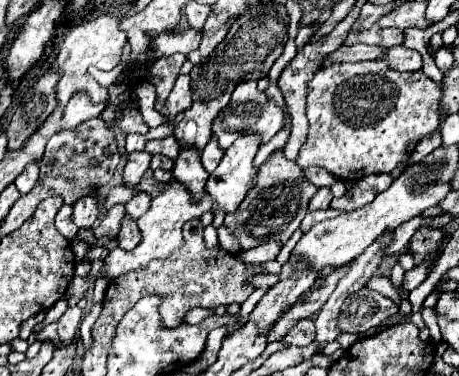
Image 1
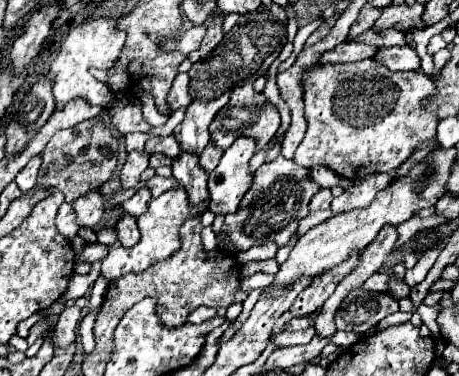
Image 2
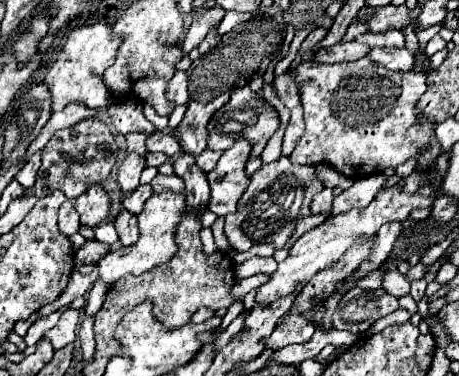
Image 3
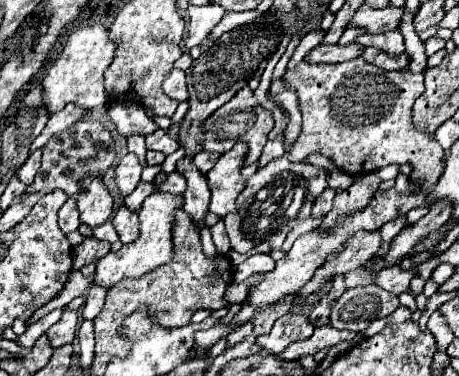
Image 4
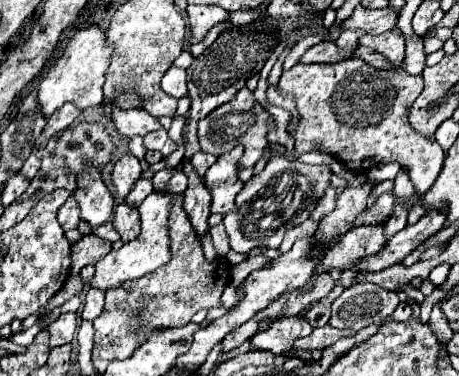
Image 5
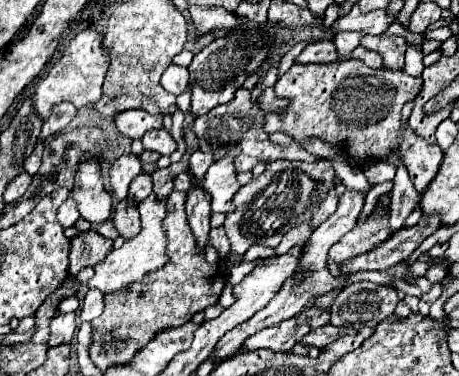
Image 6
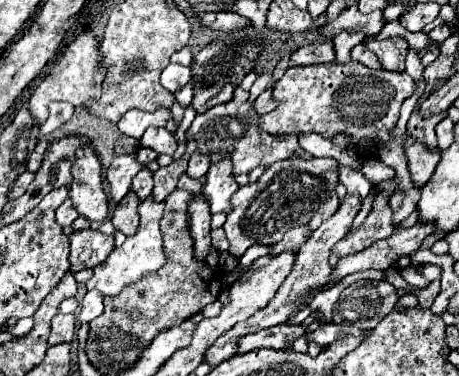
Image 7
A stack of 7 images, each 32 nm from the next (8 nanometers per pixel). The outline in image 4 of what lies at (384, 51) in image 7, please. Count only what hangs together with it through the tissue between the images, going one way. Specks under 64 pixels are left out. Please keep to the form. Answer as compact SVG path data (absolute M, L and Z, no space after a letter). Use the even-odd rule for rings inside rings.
M392 30L392 32L384 32L384 34L362 34L358 38L358 42L364 46L380 48L394 56L396 56L396 52L404 52L404 38L402 38L400 30Z

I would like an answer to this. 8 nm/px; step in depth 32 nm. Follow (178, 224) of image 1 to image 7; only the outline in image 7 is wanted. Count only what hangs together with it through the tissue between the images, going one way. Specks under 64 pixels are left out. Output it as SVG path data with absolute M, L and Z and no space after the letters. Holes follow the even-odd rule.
M148 196L146 200L140 202L138 212L140 212L140 228L138 228L138 232L134 236L126 238L126 242L120 248L114 248L110 252L110 256L102 264L98 264L94 268L94 276L86 284L88 290L98 290L104 296L114 296L124 286L128 286L132 282L138 282L140 278L144 278L150 272L156 272L158 268L164 266L166 256L164 256L164 250L162 250L164 240L162 240L162 232L160 232L160 220L164 216L164 202L154 202L152 196Z

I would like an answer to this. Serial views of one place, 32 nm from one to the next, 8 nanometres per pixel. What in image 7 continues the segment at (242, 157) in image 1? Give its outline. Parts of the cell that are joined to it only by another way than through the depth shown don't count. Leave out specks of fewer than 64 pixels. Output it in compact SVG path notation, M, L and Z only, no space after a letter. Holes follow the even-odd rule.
M230 156L212 164L208 174L206 174L202 196L208 200L212 214L214 212L226 212L228 214L232 210L230 198L240 188L234 180L234 174L232 174L232 160L228 160L228 158Z

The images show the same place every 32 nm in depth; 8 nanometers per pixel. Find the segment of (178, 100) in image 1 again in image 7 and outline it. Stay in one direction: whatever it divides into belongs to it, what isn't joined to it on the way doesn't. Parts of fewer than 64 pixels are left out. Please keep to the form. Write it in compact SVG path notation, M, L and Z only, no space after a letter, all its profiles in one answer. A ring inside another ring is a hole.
M170 64L166 66L166 70L162 72L162 86L168 90L168 92L178 92L184 84L190 82L190 68L184 68L184 66L178 66L178 64Z

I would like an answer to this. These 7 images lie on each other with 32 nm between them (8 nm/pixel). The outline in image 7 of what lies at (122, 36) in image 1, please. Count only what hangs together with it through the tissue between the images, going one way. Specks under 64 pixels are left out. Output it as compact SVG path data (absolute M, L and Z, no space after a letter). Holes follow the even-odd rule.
M82 32L76 36L76 40L66 48L66 52L60 56L60 60L52 66L48 76L38 84L30 98L30 114L42 124L48 118L48 104L56 100L66 100L74 106L84 106L88 100L94 100L102 94L102 80L104 80L104 66L100 64L102 56L98 50L98 38L92 32Z

